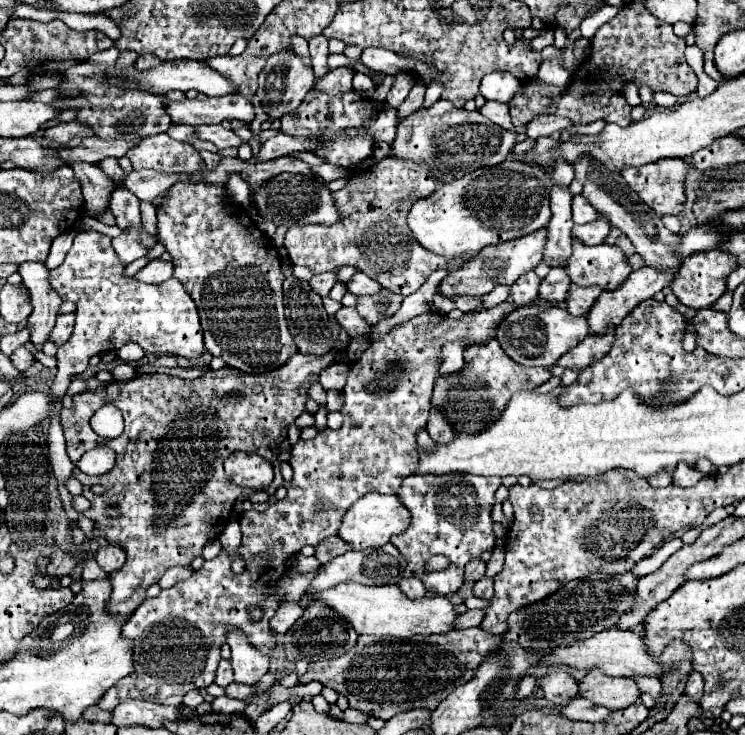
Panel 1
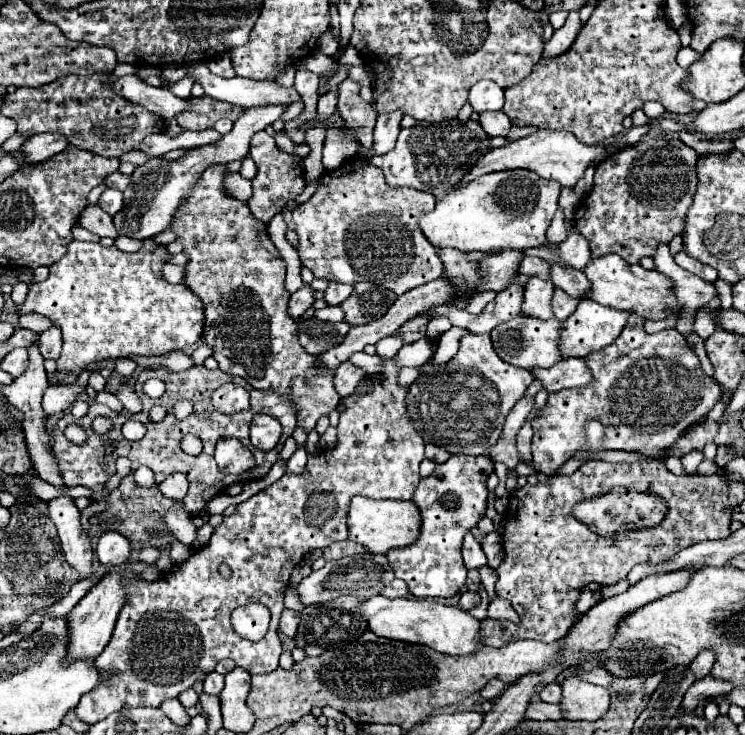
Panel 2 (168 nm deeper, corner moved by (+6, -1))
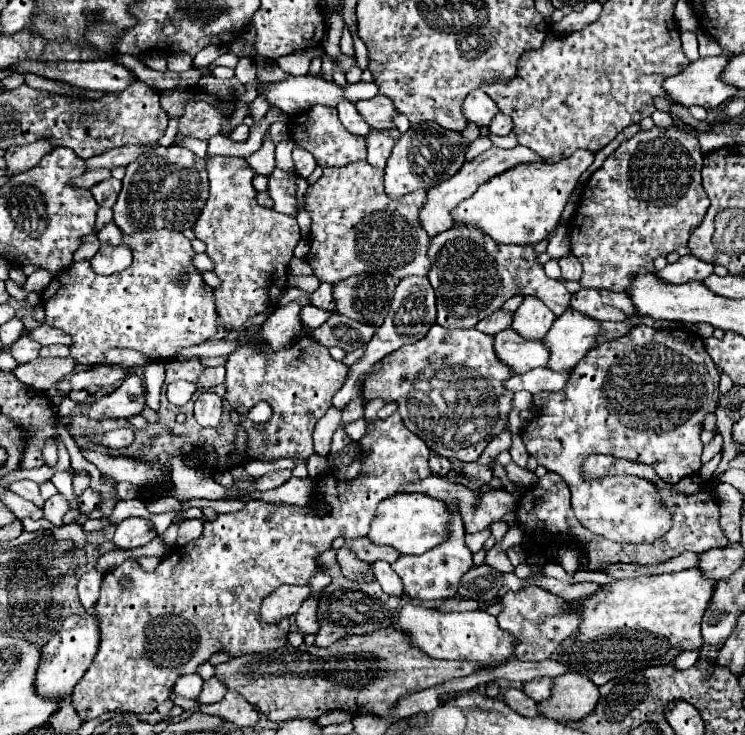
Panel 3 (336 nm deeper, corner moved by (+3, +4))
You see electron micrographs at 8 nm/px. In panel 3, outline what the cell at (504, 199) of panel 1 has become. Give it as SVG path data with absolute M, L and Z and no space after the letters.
M577 150L575 154L571 154L565 160L559 160L557 164L539 164L537 162L537 164L515 166L515 168L491 178L489 184L481 184L479 190L469 200L461 202L461 206L457 206L457 210L453 212L455 224L479 226L485 234L489 234L499 244L537 244L537 242L541 242L543 238L547 238L555 230L571 192L579 184L581 174L591 164L593 164L593 152Z

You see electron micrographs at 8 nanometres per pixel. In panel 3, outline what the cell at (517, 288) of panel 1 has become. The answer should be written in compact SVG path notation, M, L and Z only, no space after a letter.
M497 310L497 314L493 314L491 318L485 318L485 322L479 322L477 330L483 334L495 336L497 332L509 328L509 322L511 322L511 314L505 310Z

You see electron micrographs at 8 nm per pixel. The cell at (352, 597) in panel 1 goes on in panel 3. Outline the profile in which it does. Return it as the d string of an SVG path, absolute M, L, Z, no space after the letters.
M405 604L399 616L399 626L411 638L411 644L421 648L433 658L443 660L471 660L479 664L505 664L513 658L517 638L499 628L497 618L475 610L475 612L437 612L431 608L421 608L415 604Z

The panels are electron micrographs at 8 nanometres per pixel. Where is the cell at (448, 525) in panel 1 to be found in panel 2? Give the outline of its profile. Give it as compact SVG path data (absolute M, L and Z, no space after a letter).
M452 455L446 463L436 465L434 473L422 477L414 489L412 501L420 509L422 525L418 539L400 549L390 549L386 555L394 567L394 575L408 583L412 595L420 599L454 597L466 587L466 567L462 563L462 541L486 513L488 487L486 481L494 471L490 457Z

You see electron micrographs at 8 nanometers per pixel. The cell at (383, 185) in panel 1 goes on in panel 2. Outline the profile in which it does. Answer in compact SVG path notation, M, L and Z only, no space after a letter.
M358 159L346 161L344 165L346 167L342 167L342 171L326 171L312 199L292 211L294 231L298 235L296 249L302 265L308 267L314 277L340 283L370 281L394 291L396 295L404 295L422 283L438 279L444 271L440 255L434 247L430 247L430 243L426 243L422 231L418 231L418 215L434 209L434 195L414 187L390 187L382 169Z

